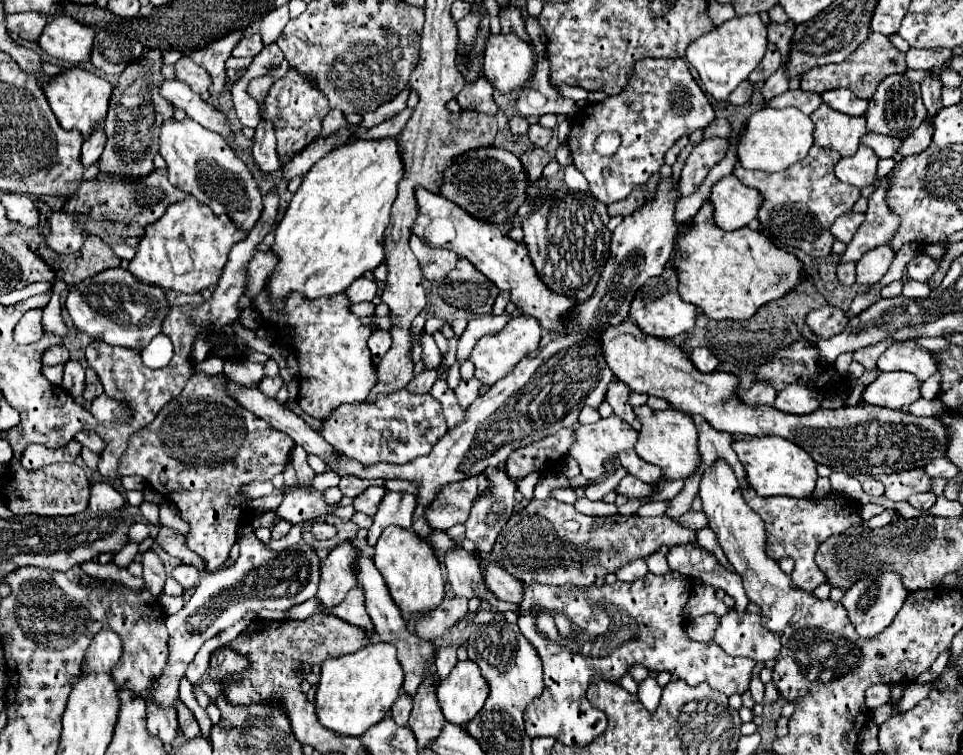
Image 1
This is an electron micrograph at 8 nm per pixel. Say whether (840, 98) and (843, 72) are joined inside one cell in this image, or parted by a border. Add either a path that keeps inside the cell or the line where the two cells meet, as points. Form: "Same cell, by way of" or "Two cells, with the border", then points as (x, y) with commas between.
Two cells, with the border (821, 94), (825, 93), (826, 91), (831, 91), (832, 89), (846, 88), (849, 89), (852, 93), (854, 93), (856, 97), (868, 100)

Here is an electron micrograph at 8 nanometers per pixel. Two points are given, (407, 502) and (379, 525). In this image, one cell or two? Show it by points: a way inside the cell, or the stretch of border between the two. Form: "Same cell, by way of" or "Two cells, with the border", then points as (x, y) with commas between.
Same cell, by way of (395, 519)

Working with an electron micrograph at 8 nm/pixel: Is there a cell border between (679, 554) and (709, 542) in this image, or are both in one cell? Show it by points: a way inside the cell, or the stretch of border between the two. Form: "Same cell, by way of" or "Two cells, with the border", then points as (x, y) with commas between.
Two cells, with the border (695, 542), (699, 547), (703, 547), (703, 549), (712, 553), (728, 571), (733, 571)

